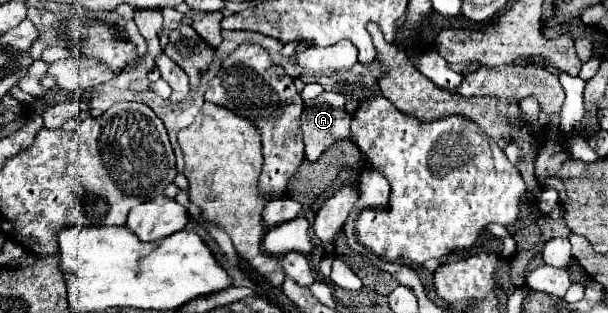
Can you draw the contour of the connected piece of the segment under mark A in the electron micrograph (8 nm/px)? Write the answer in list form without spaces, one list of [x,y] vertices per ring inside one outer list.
[[[325,91],[319,99],[305,103],[301,115],[301,129],[305,141],[305,157],[317,161],[319,155],[333,143],[351,139],[351,113],[345,111],[345,99],[341,93]]]

